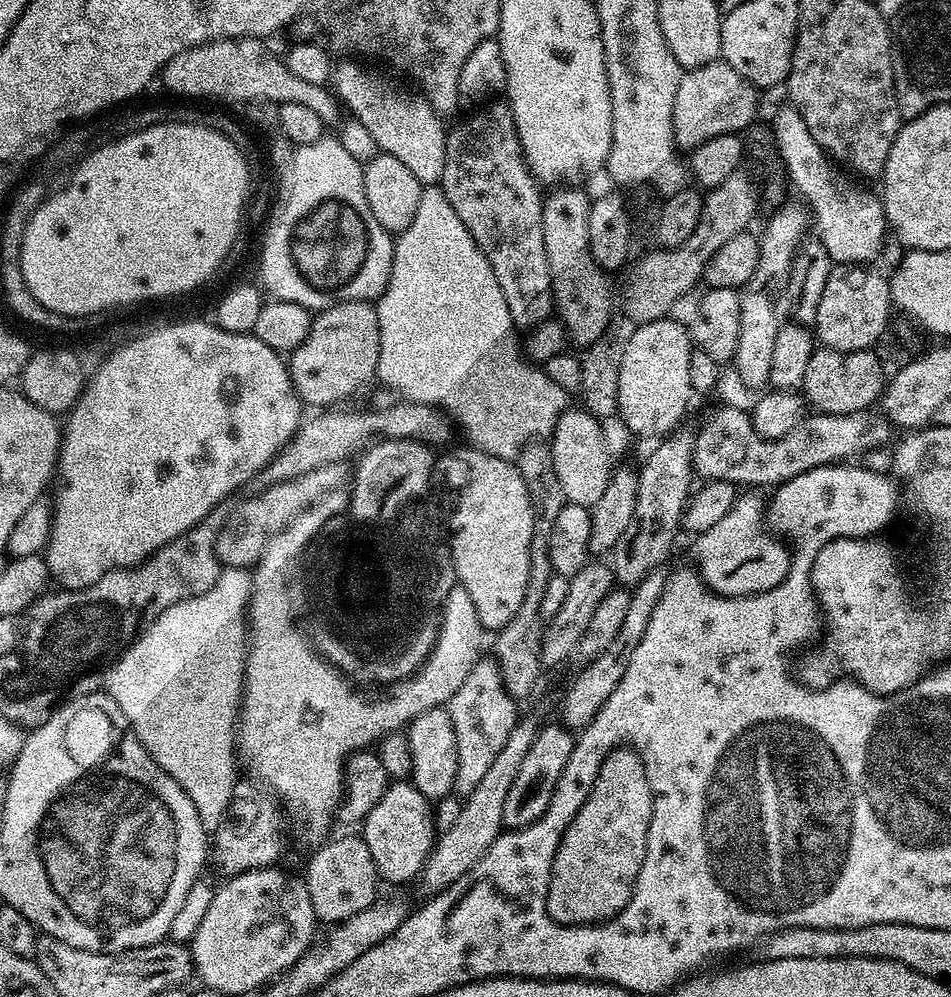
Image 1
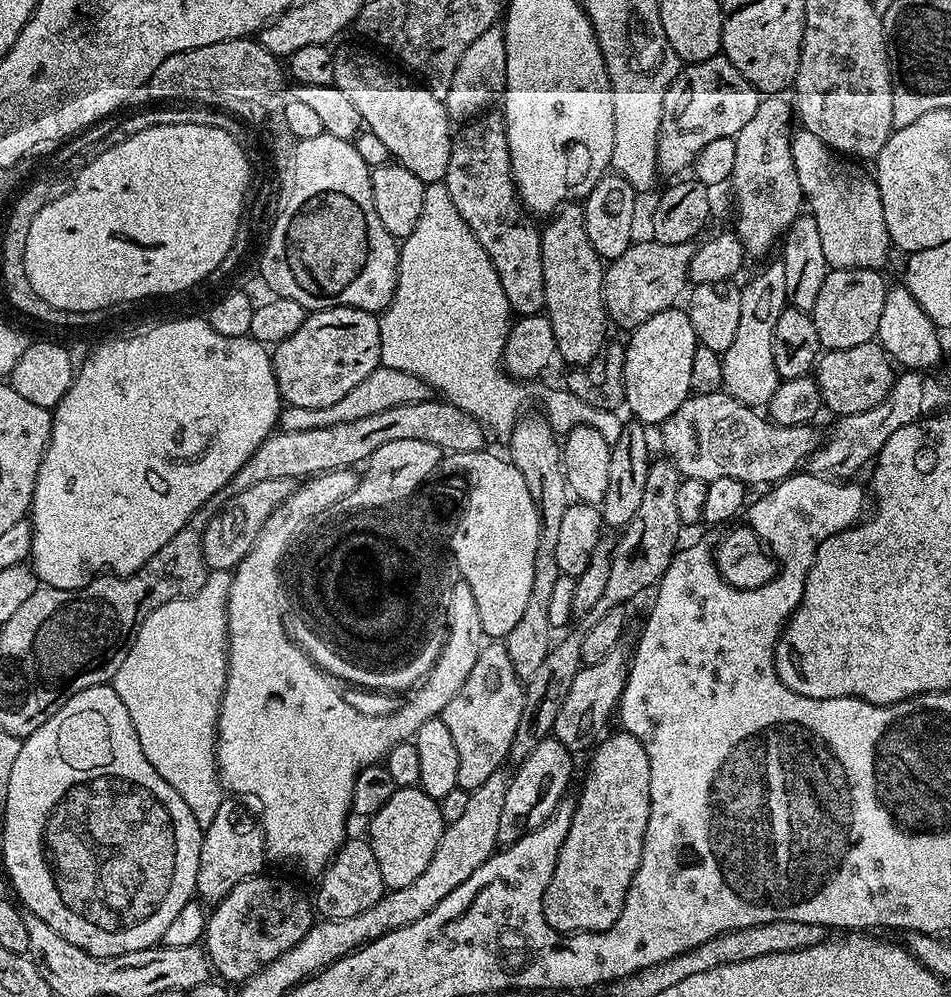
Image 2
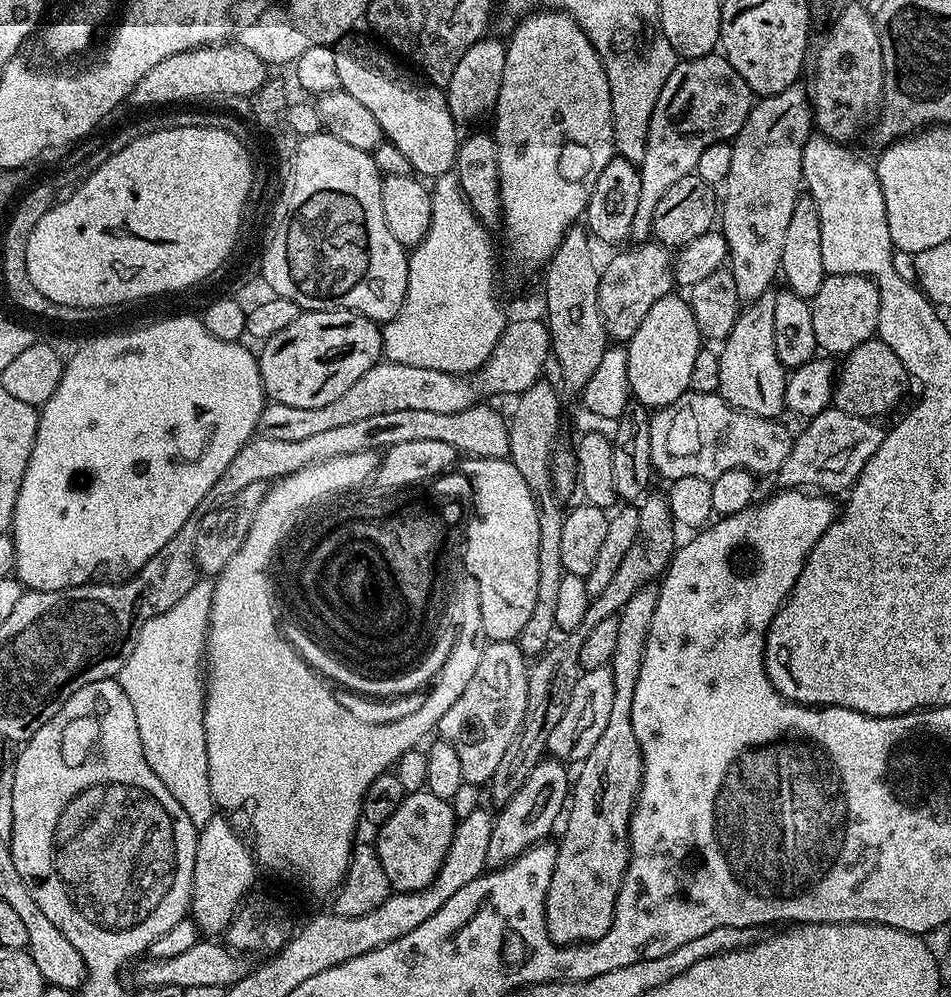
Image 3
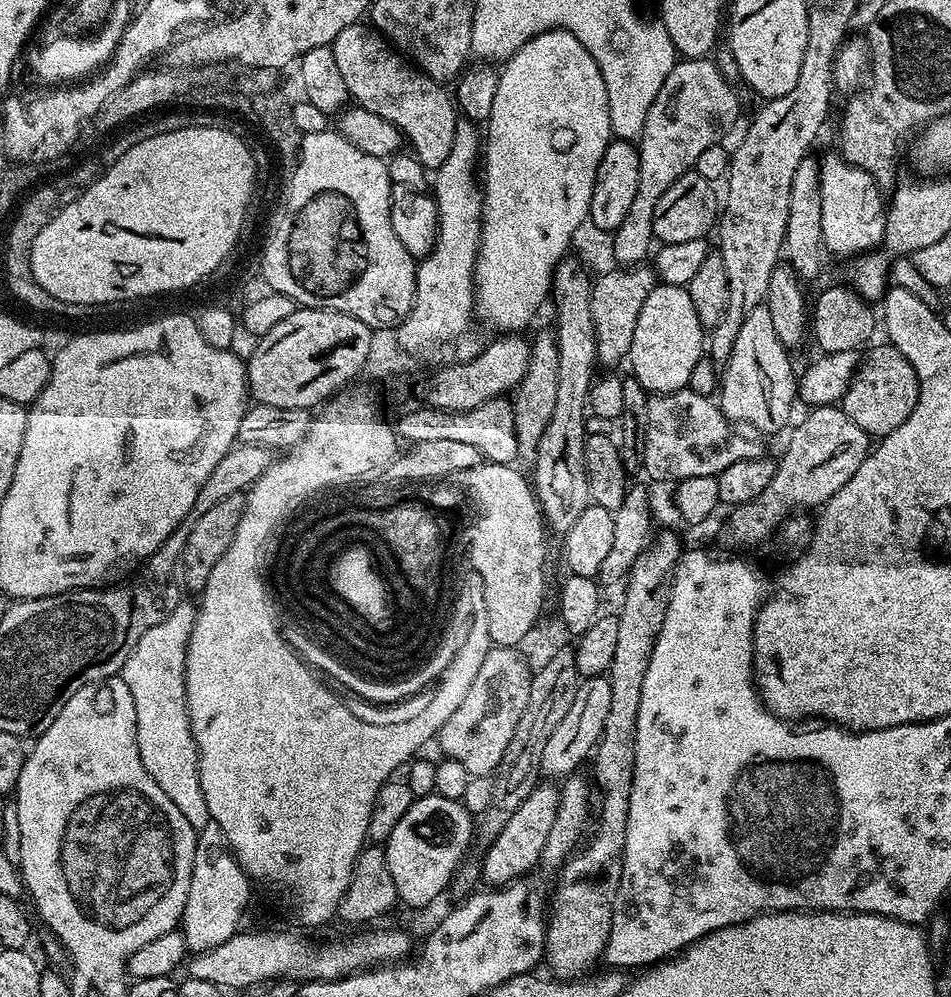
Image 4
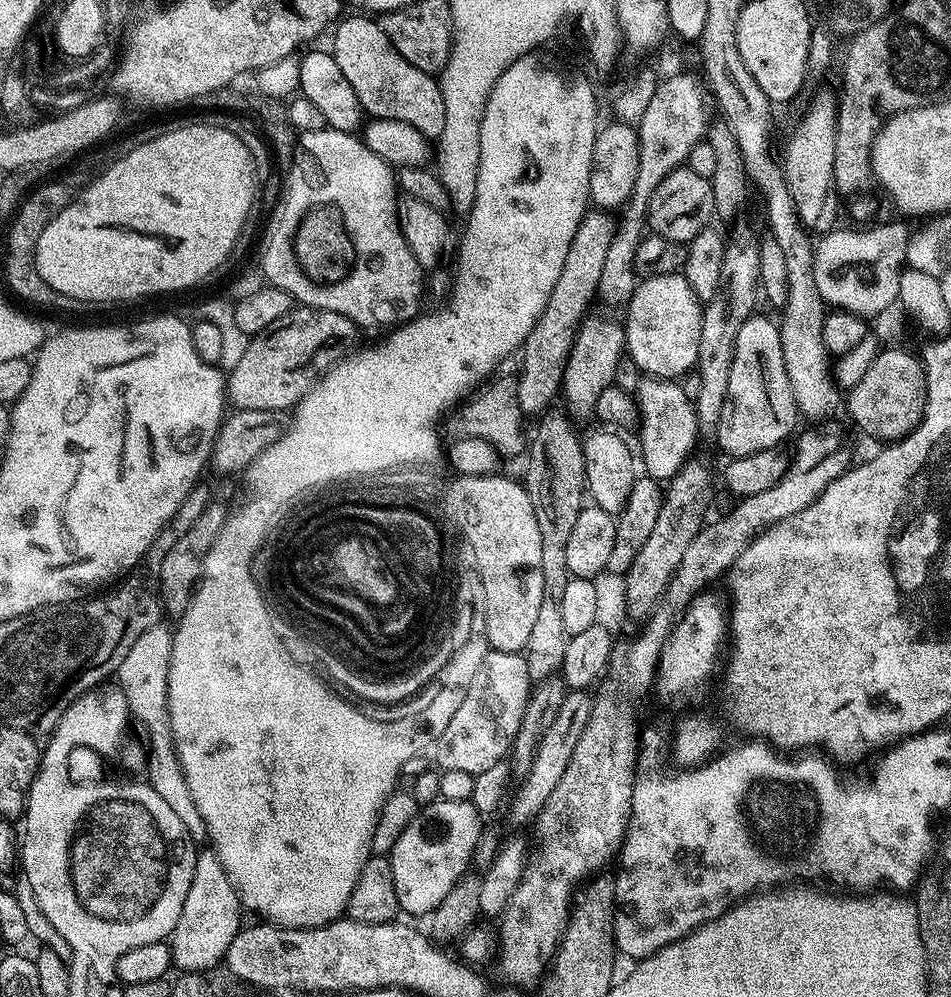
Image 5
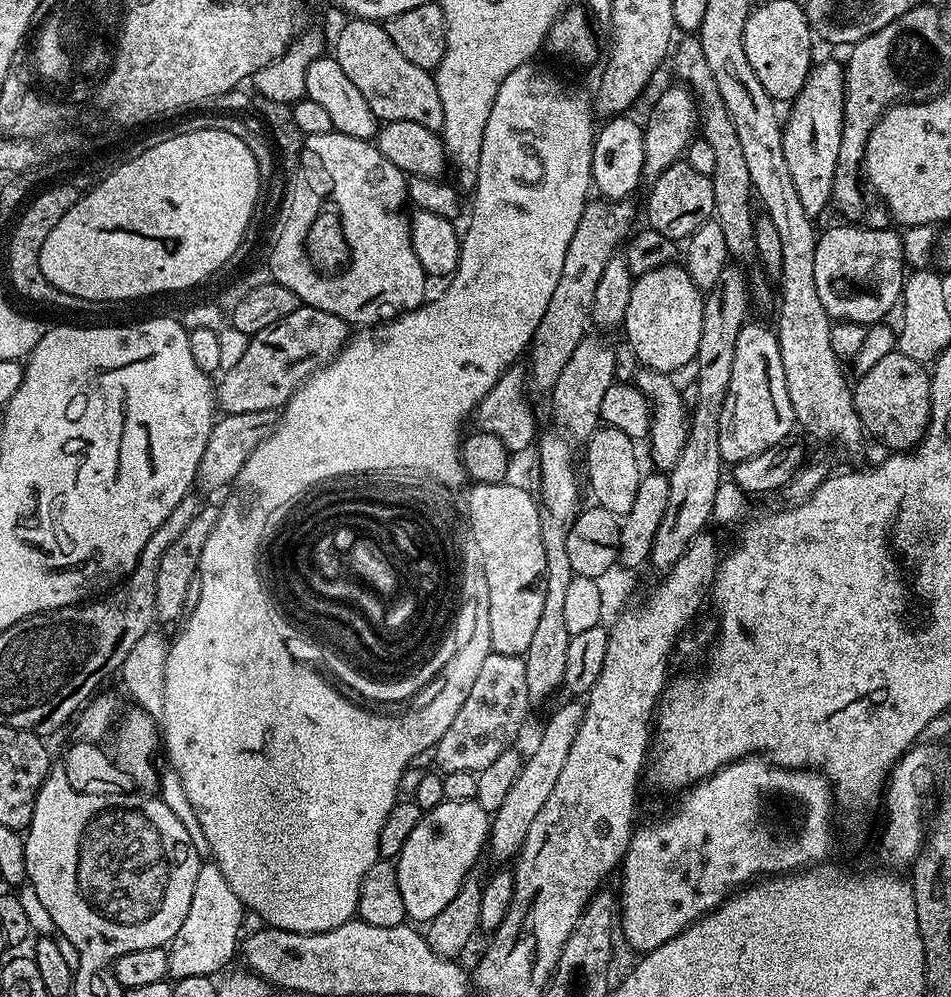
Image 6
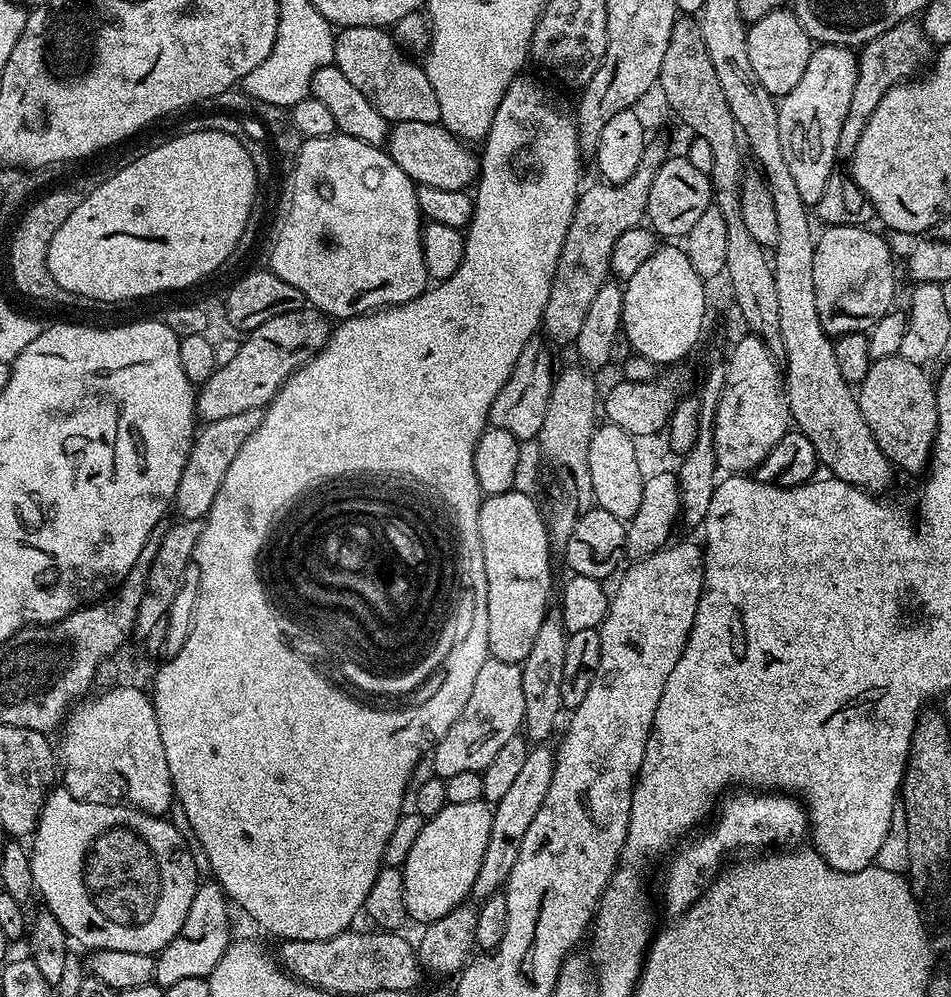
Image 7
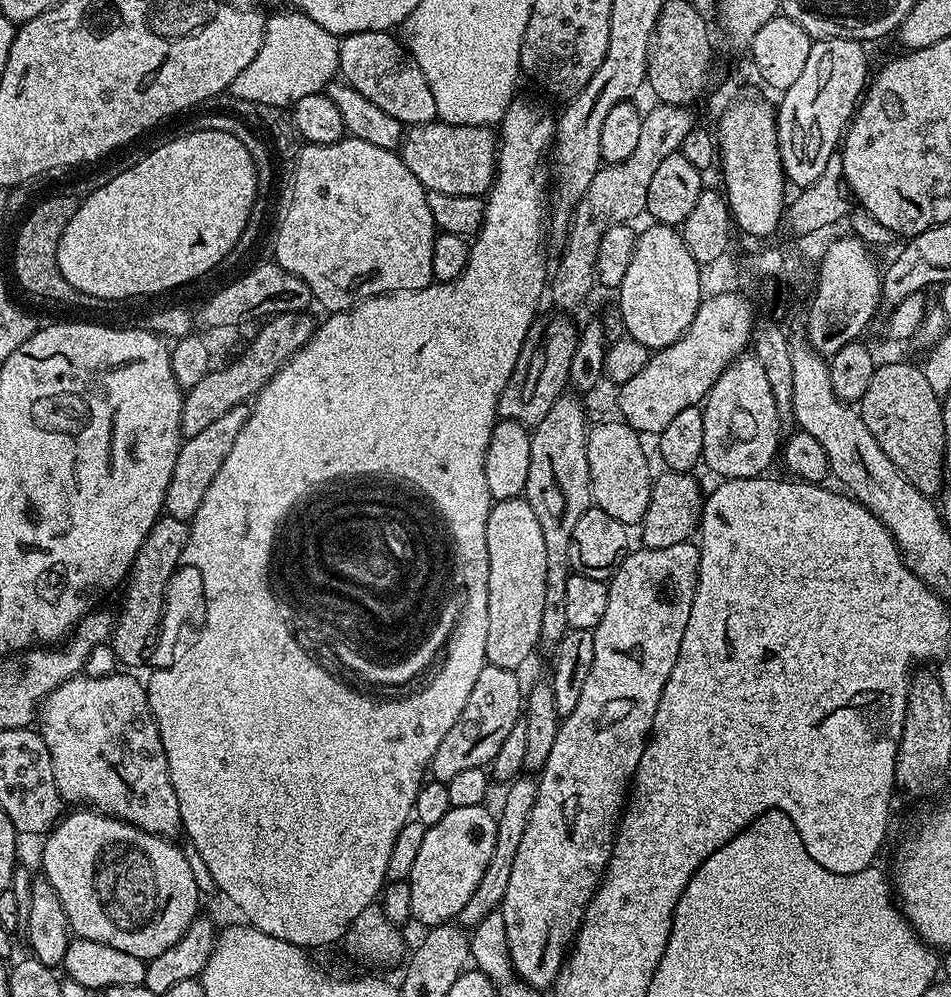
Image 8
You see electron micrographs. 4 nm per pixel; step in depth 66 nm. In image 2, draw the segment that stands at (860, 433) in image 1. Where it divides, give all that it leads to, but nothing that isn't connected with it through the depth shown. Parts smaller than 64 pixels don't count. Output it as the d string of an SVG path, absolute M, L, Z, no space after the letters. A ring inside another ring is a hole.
M721 390L705 396L689 395L687 400L666 418L659 429L660 440L664 443L663 455L671 460L672 465L680 471L681 477L707 482L714 478L729 476L738 478L746 486L764 484L771 486L780 483L788 476L793 475L807 461L808 457L816 451L815 427L812 424L799 424L798 426L782 426L772 423L767 415L759 416L755 407L743 404Z

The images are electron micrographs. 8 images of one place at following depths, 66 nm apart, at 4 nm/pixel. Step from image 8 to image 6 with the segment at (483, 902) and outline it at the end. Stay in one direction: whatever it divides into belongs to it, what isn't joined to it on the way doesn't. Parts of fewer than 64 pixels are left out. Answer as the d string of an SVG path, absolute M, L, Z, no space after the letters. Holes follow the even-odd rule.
M569 699L569 704L564 704L549 720L543 721L544 733L542 743L538 750L534 750L532 756L527 757L520 767L518 778L514 778L514 786L510 786L510 791L506 793L502 806L490 816L490 827L488 830L487 847L492 848L492 856L496 860L511 861L520 851L520 847L526 842L526 834L530 834L530 825L534 823L534 818L538 815L538 810L546 803L546 798L550 798L550 793L554 791L554 786L558 782L558 773L562 770L562 765L566 763L566 754L570 754L570 746L574 746L574 738L578 738L578 726L582 726L584 717L584 704L579 699Z

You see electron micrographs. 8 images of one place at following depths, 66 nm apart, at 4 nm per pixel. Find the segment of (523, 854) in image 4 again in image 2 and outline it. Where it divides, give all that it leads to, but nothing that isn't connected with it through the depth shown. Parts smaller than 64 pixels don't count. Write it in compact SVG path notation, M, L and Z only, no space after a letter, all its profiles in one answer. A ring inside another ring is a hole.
M549 738L538 742L526 759L519 763L520 768L508 781L506 803L502 805L502 818L498 821L497 845L507 846L518 842L526 834L538 830L554 814L560 801L565 799L568 783L572 780L573 753L562 742Z

